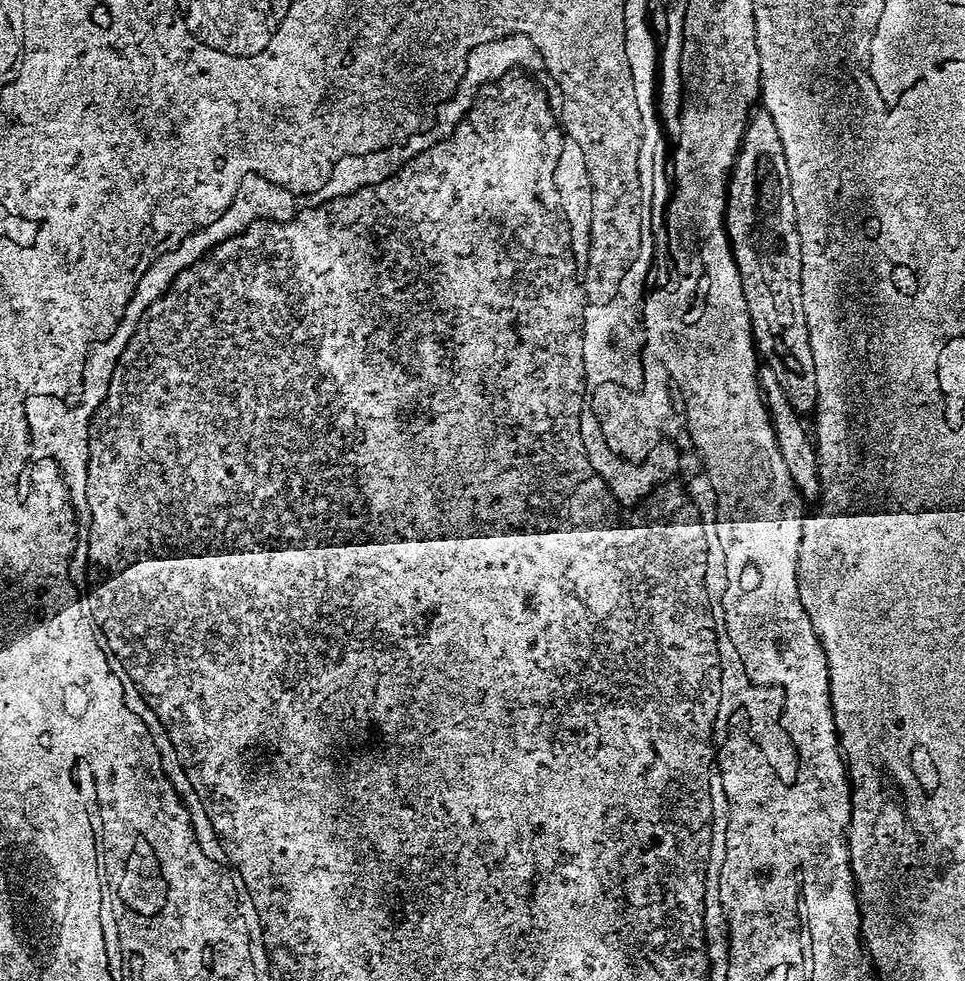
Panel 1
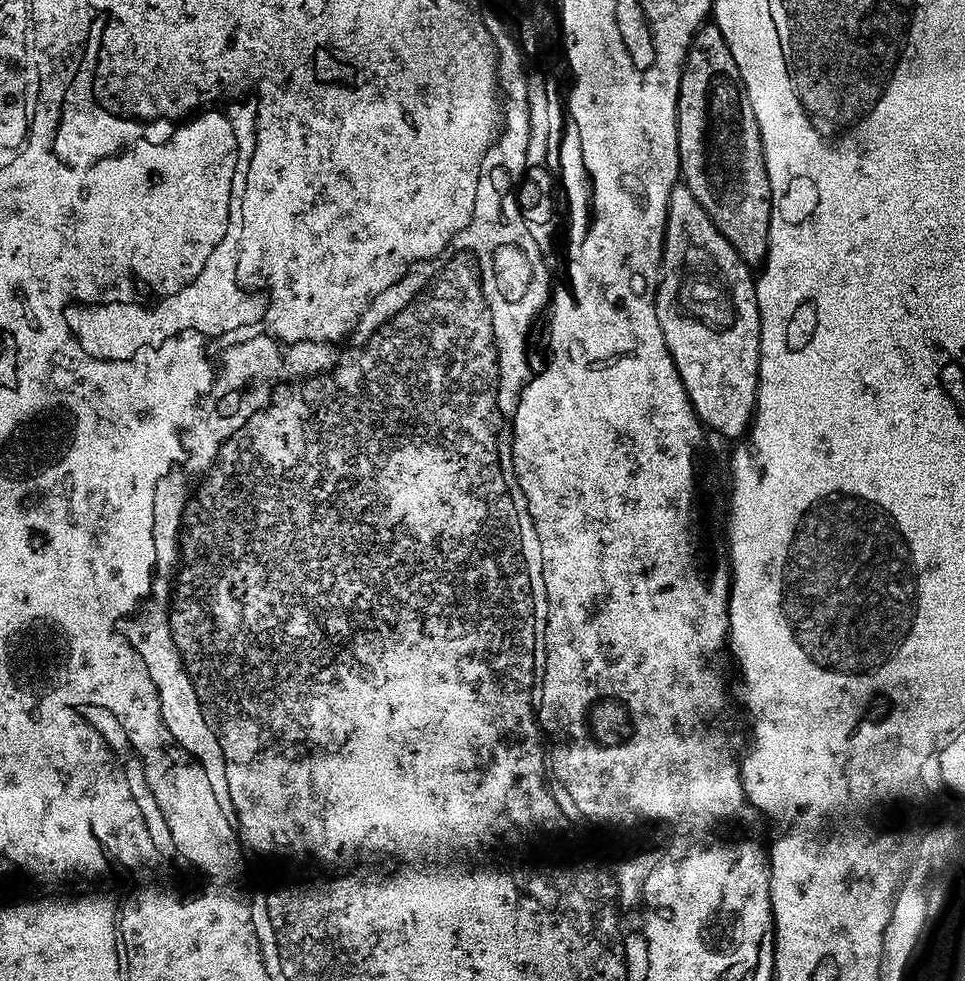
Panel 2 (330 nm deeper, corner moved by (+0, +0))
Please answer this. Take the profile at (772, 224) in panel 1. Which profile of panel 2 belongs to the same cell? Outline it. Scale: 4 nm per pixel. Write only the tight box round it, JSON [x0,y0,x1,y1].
[676,22,772,266]

